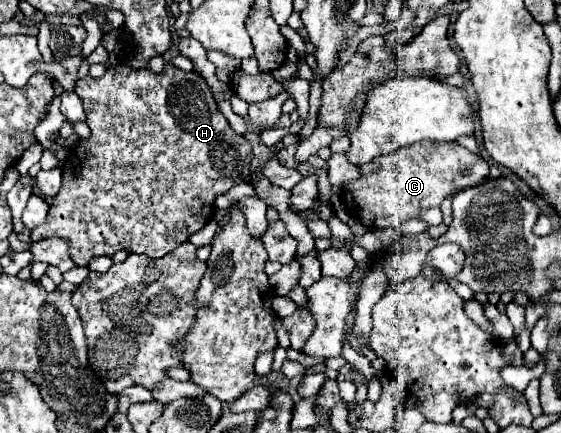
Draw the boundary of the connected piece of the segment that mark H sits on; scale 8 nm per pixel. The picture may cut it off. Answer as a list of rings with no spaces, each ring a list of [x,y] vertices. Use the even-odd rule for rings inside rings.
[[[118,64],[116,68],[108,68],[106,74],[102,78],[90,78],[86,76],[84,80],[76,82],[74,92],[82,98],[84,102],[84,112],[86,112],[86,124],[90,126],[90,136],[86,140],[80,140],[72,150],[70,156],[62,166],[62,188],[60,192],[54,196],[50,210],[48,210],[48,218],[42,226],[34,228],[30,232],[30,238],[34,240],[34,232],[36,238],[38,234],[44,236],[56,236],[60,240],[66,240],[68,246],[68,254],[72,254],[72,262],[76,266],[86,266],[90,258],[96,256],[112,256],[118,250],[128,250],[128,252],[136,252],[136,254],[144,254],[148,258],[162,258],[166,254],[170,254],[176,246],[184,244],[194,232],[202,230],[206,226],[206,222],[212,218],[214,214],[214,200],[220,194],[226,194],[234,184],[240,184],[248,174],[250,174],[250,160],[252,160],[252,148],[250,142],[236,134],[228,122],[224,120],[224,116],[218,112],[218,106],[212,98],[212,92],[206,84],[206,80],[196,74],[196,72],[182,72],[180,68],[166,64],[162,74],[154,74],[152,70],[134,70],[128,66]]]

